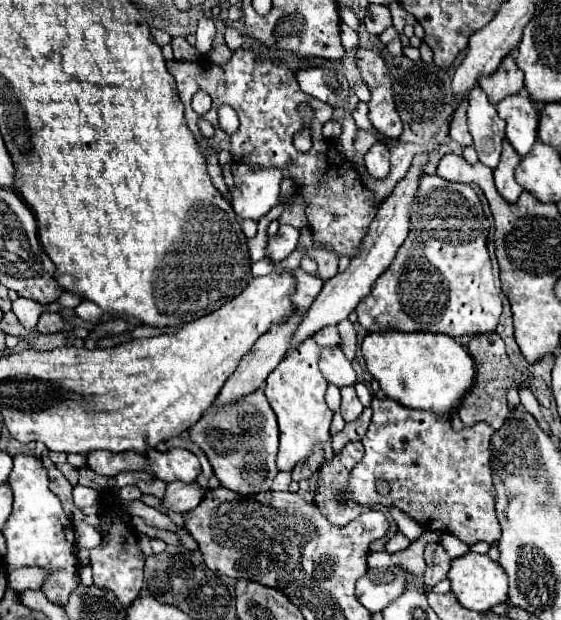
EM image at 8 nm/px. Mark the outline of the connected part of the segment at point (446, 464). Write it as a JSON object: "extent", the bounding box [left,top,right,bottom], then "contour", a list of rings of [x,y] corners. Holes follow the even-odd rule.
{"extent":[348,399,500,545],"contour":[[[372,399],[372,423],[366,431],[366,435],[362,437],[362,445],[364,445],[364,457],[362,461],[352,469],[350,473],[350,485],[348,485],[348,491],[352,493],[352,497],[360,503],[360,505],[368,505],[368,507],[374,506],[374,503],[378,505],[386,505],[386,507],[398,507],[400,511],[408,513],[414,521],[418,521],[422,525],[422,529],[426,531],[440,531],[440,533],[452,533],[456,535],[460,541],[464,541],[466,545],[474,545],[478,541],[486,541],[490,545],[494,545],[498,539],[500,539],[500,523],[496,519],[496,511],[494,511],[494,503],[496,503],[496,491],[494,491],[494,483],[492,483],[492,469],[490,469],[490,439],[494,435],[494,429],[488,425],[488,423],[476,423],[472,427],[464,427],[460,431],[454,431],[452,429],[452,423],[450,423],[450,413],[430,413],[430,411],[422,411],[422,409],[408,409],[404,407],[402,403],[394,401],[394,399]],[[374,479],[386,479],[392,487],[390,495],[380,495],[376,493],[376,487],[374,487]]]}

